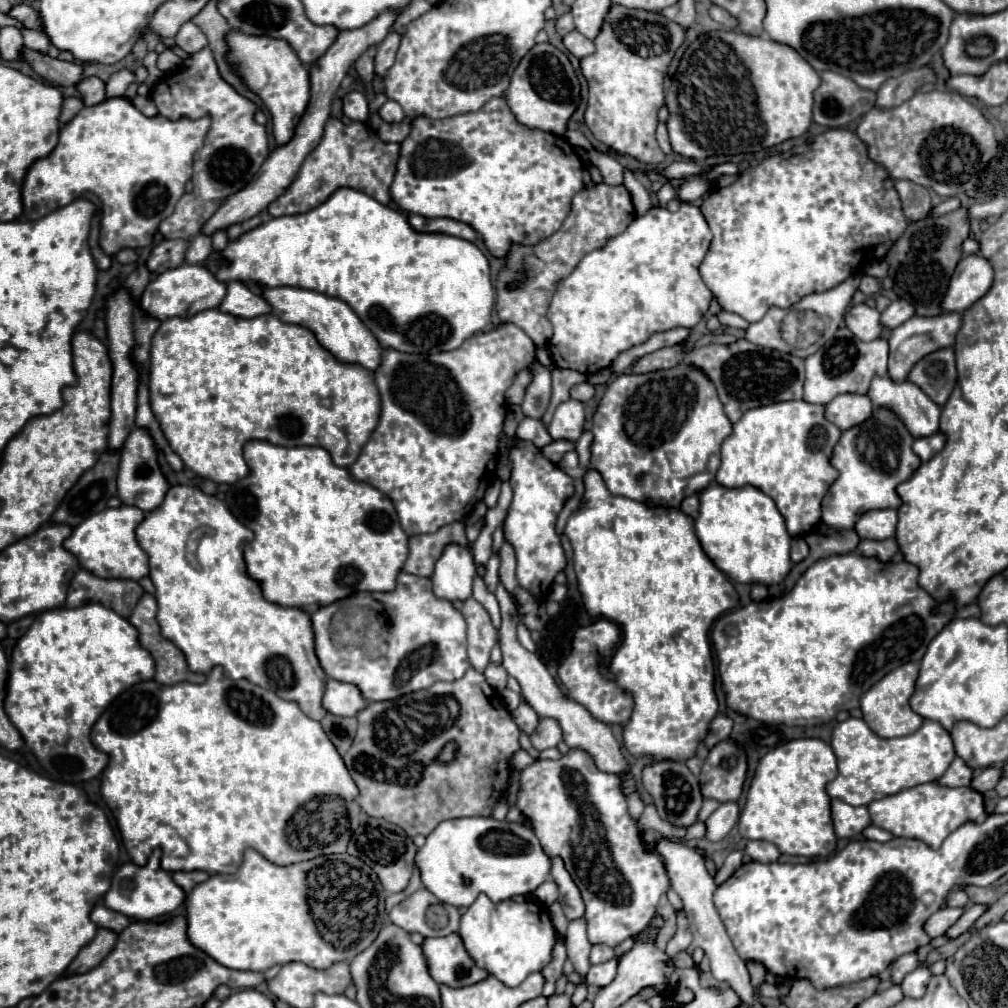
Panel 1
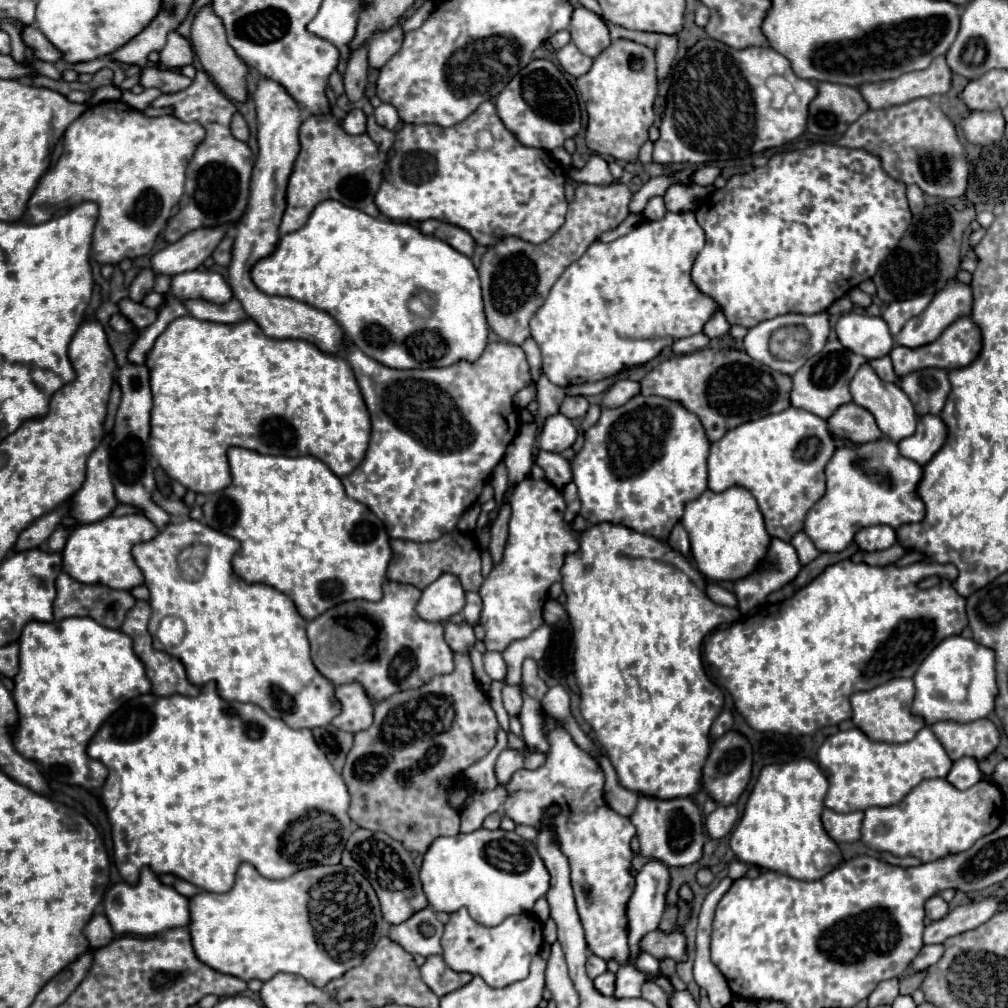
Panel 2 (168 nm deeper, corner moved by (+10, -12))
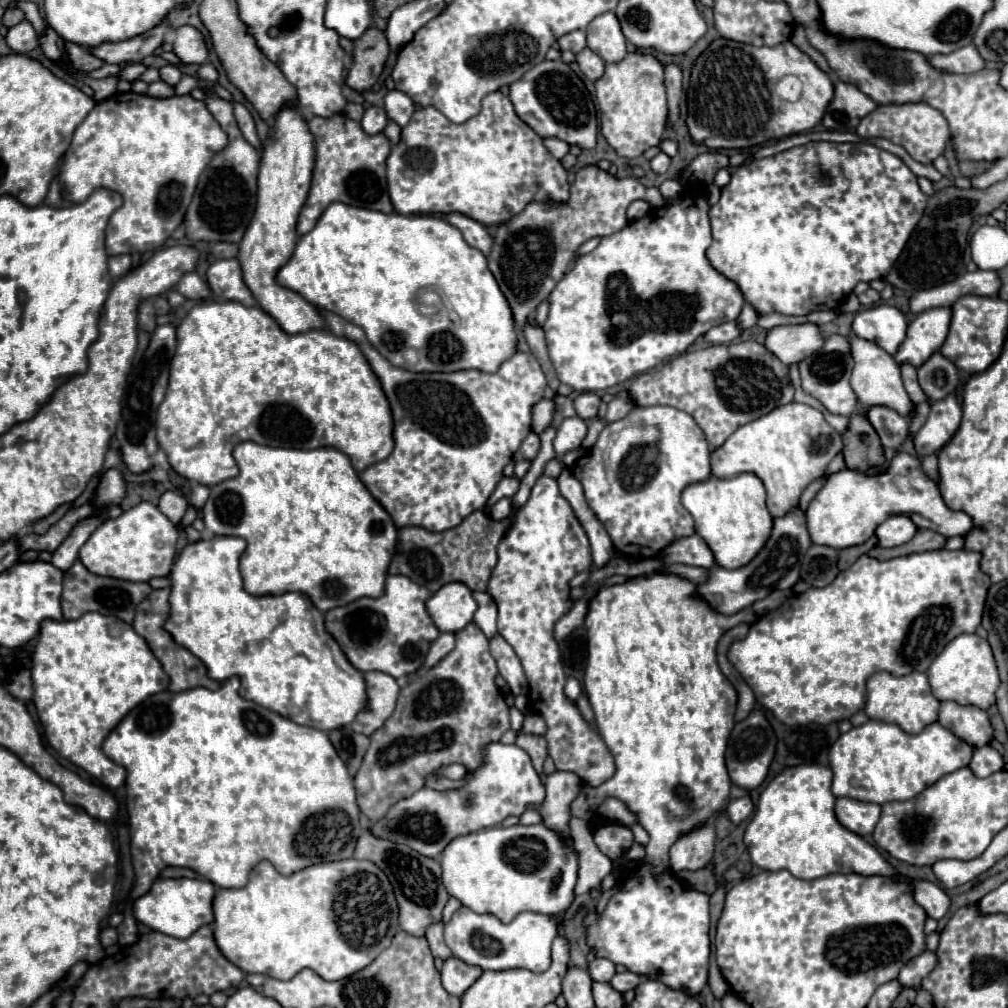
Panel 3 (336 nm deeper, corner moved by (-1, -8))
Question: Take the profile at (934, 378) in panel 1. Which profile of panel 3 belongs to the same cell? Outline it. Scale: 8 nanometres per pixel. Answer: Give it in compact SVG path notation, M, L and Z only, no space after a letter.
M935 352L927 362L923 362L917 368L917 376L919 376L919 386L923 388L923 392L931 402L955 394L961 386L961 376L957 366L951 360L943 358L941 352Z

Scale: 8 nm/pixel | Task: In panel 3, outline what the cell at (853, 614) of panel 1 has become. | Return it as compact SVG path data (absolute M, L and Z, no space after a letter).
M933 550L933 552L911 554L909 558L901 556L901 558L893 558L893 560L885 560L885 562L879 562L879 560L869 558L869 556L861 556L853 566L839 572L839 576L829 586L809 588L803 594L793 596L793 604L783 604L777 610L761 616L755 624L751 624L749 634L743 640L737 640L737 642L733 642L729 646L727 658L737 668L737 672L745 678L745 682L753 688L757 702L761 706L765 706L767 710L771 710L773 716L779 722L783 722L787 726L803 726L803 724L813 724L813 722L823 724L827 720L835 720L835 722L847 720L855 712L863 710L863 706L865 706L865 682L867 682L869 676L873 676L875 672L891 672L893 676L905 676L905 674L911 674L911 672L925 672L931 666L931 662L935 660L935 656L939 656L939 652L955 636L977 630L977 626L981 624L981 614L983 614L987 588L991 586L989 576L979 570L979 558L981 558L981 554L967 552L967 550L955 550L955 552L951 552L951 550Z

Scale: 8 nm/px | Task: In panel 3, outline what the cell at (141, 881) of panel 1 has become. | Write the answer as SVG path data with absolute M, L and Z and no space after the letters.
M157 878L151 890L133 902L133 916L141 924L149 926L151 930L157 930L175 938L187 938L197 928L213 922L213 910L211 910L213 894L215 894L215 888L207 880Z

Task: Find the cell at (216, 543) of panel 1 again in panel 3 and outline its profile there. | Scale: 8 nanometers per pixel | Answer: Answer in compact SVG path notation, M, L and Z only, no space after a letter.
M213 536L211 540L187 544L173 562L169 576L171 616L163 628L179 646L193 652L205 664L209 678L225 680L229 676L239 676L239 694L245 700L253 700L283 718L325 732L351 724L367 702L363 674L349 664L339 644L331 634L327 634L323 626L323 614L309 602L305 594L285 592L277 596L253 596L243 588L243 578L239 572L239 556L243 550L245 540L235 536Z

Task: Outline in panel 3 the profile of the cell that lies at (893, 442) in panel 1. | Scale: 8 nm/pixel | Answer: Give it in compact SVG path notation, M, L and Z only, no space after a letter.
M897 452L889 468L875 476L849 468L831 474L825 486L809 504L807 528L813 544L823 544L841 550L863 544L873 536L875 528L885 518L895 514L903 514L915 526L935 530L947 538L963 536L973 528L973 522L965 512L953 512L945 506L943 498L939 496L937 484L923 472L921 460L907 452Z

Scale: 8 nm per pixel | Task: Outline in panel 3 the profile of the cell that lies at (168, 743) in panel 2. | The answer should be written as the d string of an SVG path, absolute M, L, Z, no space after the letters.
M229 678L221 684L219 690L207 690L207 688L191 688L187 692L159 692L143 700L139 706L135 706L105 738L103 742L103 752L107 758L111 758L115 764L123 766L127 770L127 780L125 780L125 808L129 816L129 830L131 830L131 858L133 858L133 870L135 870L135 888L132 889L130 901L128 903L125 918L117 928L119 934L119 944L121 946L131 946L140 937L137 922L133 916L133 902L143 896L153 880L161 874L163 868L167 866L185 866L195 870L199 876L207 878L215 886L221 888L243 888L247 884L247 876L255 864L261 860L269 860L279 874L293 874L299 872L307 866L321 864L321 862L331 862L331 860L343 860L351 858L355 850L355 840L361 834L361 822L359 822L359 806L355 800L355 786L353 786L353 776L349 774L347 766L343 760L339 760L339 754L335 752L329 736L323 730L311 728L311 726L299 726L293 720L287 720L279 716L277 712L271 712L269 708L263 708L251 700L245 700L239 696L239 678Z

